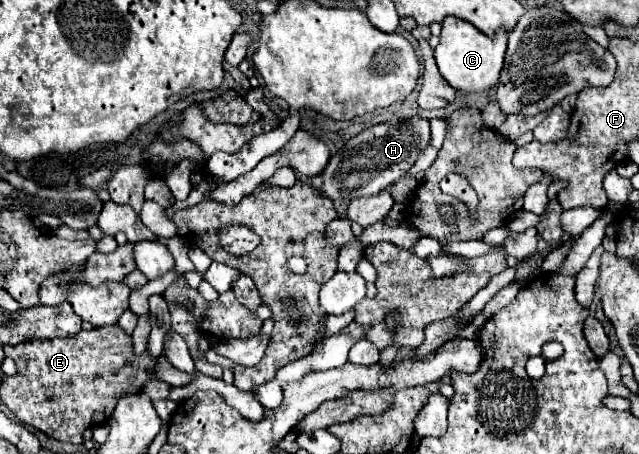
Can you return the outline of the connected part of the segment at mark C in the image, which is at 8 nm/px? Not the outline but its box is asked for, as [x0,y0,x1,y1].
[435,16,507,94]

